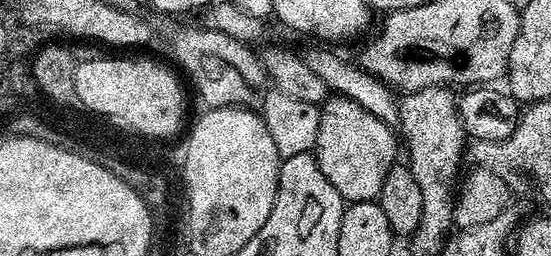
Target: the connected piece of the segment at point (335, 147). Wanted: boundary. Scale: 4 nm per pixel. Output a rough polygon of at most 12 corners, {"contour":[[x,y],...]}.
{"contour":[[348,97],[320,111],[314,156],[345,202],[374,201],[393,126]]}

